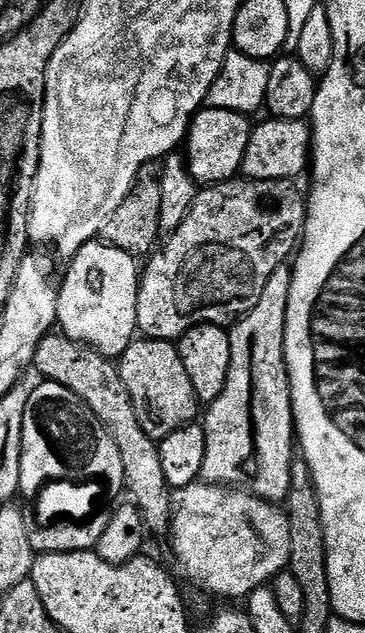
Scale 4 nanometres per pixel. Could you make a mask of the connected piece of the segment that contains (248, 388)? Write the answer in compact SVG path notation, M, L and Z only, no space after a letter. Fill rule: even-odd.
M288 263L279 266L275 274L267 281L267 286L263 286L263 298L254 306L246 316L240 317L232 325L229 332L229 341L231 342L231 366L227 374L227 382L223 386L223 394L215 398L213 404L208 405L209 412L203 416L203 427L206 434L206 458L203 459L203 468L200 475L202 481L210 484L224 484L226 486L240 486L248 490L254 496L261 496L264 500L281 502L288 497L289 489L292 486L292 464L295 461L295 425L293 423L293 396L289 392L289 369L285 366L285 323L287 322L287 302L291 294L291 282L293 281L293 269Z

